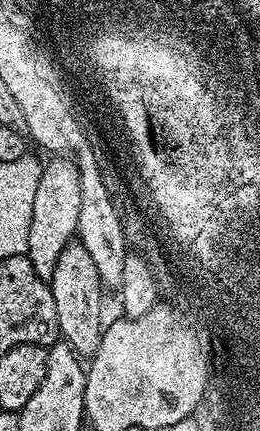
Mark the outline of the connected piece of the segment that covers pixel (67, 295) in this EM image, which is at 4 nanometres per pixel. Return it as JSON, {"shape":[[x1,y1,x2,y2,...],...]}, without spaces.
{"shape":[[79,240,68,242,66,248,62,248,62,256,58,256,58,264,54,266,50,285,58,308,58,322,63,341,80,356,95,354,100,346,100,337,105,332,102,322,100,326,105,291,98,276,98,268,94,264,94,256,90,256,90,252]]}

